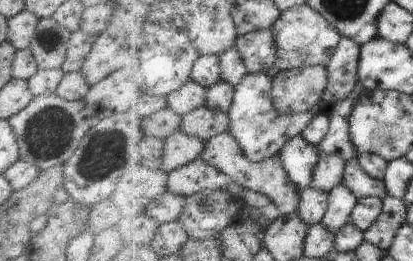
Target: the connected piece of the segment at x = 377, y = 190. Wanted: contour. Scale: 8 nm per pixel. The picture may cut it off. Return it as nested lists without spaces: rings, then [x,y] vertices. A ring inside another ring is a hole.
[[[358,158],[348,160],[346,165],[346,173],[344,173],[344,185],[352,191],[359,199],[366,197],[386,197],[388,187],[385,181],[378,181],[370,175],[362,165]]]

